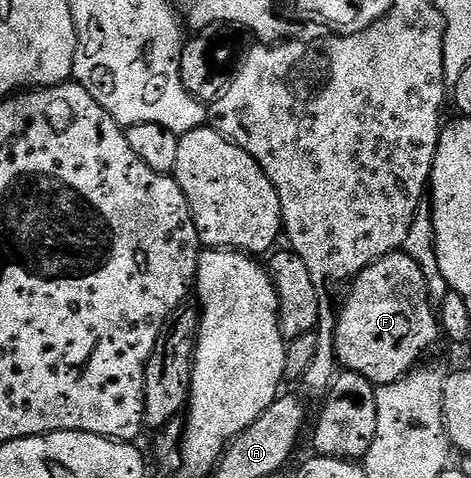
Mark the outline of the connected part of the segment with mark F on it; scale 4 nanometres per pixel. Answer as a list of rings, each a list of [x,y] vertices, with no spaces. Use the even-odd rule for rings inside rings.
[[[401,250],[386,254],[380,260],[374,261],[357,274],[351,281],[348,297],[344,305],[338,308],[336,318],[336,359],[341,369],[362,374],[374,385],[398,382],[413,368],[439,340],[442,340],[440,321],[434,301],[428,294],[426,278],[408,253]]]

